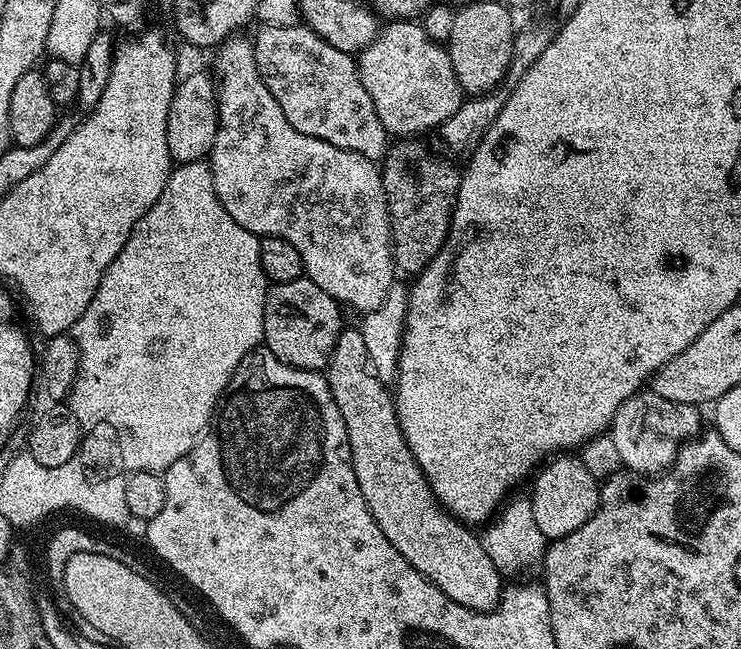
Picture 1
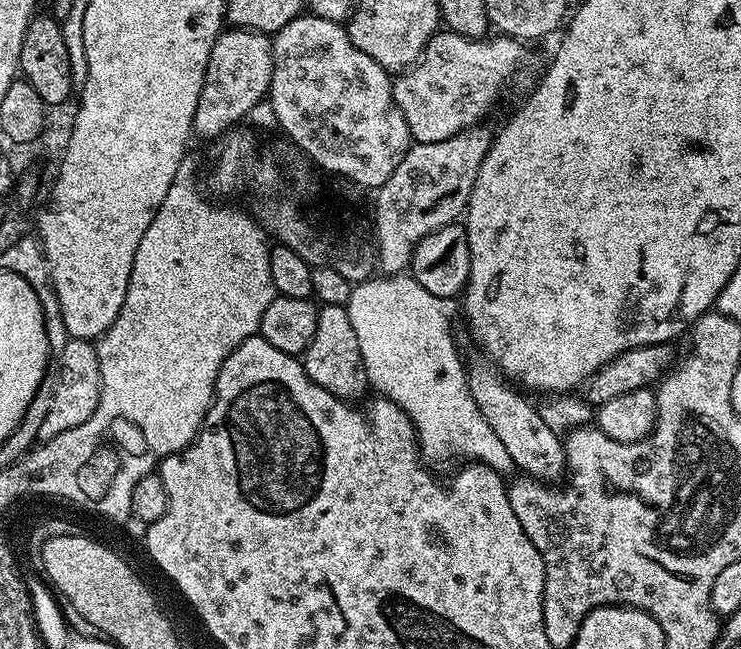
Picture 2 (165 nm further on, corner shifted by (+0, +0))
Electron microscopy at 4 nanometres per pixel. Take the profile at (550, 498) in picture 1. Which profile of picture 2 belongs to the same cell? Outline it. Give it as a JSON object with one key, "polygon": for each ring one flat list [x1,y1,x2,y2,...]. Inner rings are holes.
{"polygon":[[469,363,466,368,468,389,478,410,482,410,482,418,490,422,494,434,498,434,498,438,505,444,513,465,520,468,521,473,541,482,559,481,556,479,559,476,561,479,566,472,564,440,542,422,541,415,536,412,536,404,532,400,528,401,529,397,523,391,513,387,495,364,483,363]]}

